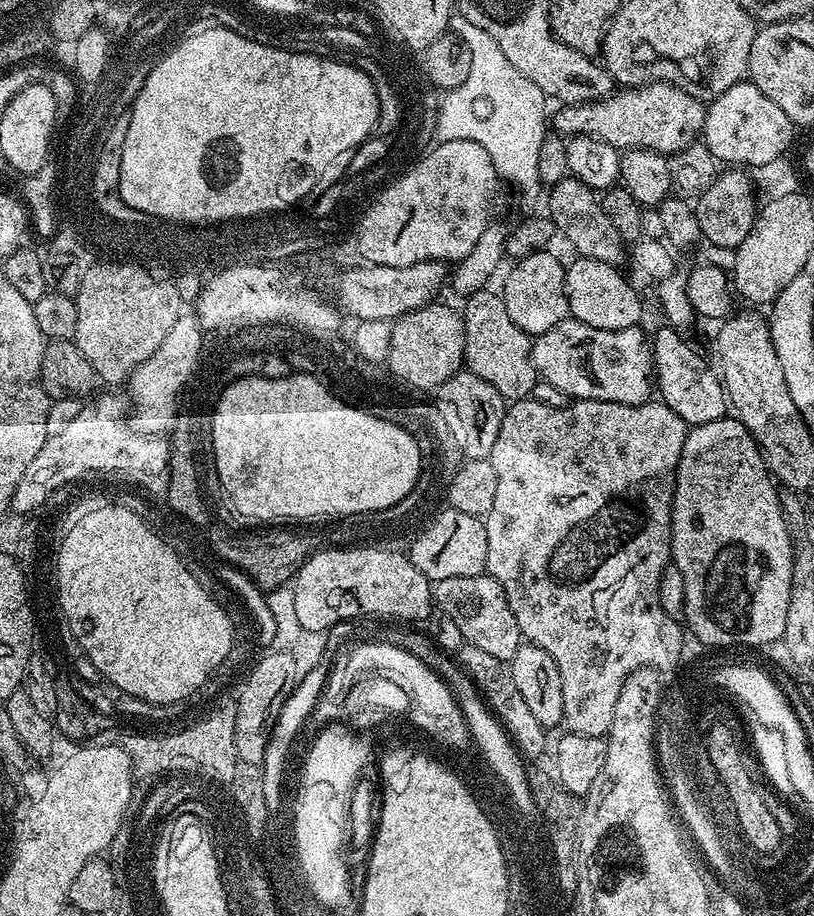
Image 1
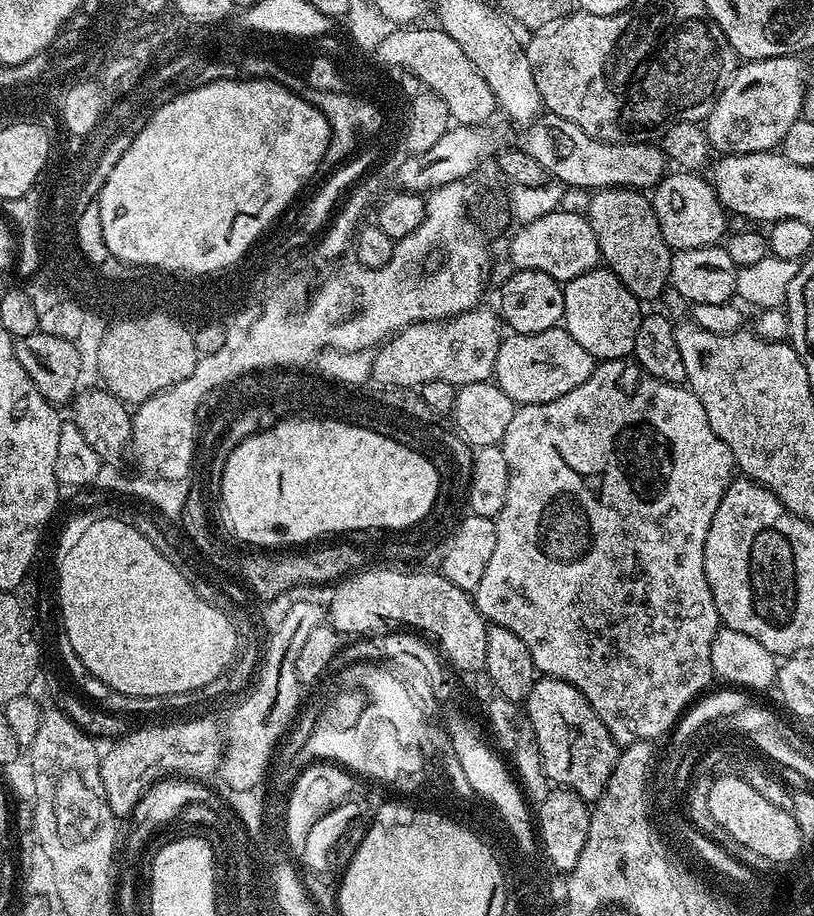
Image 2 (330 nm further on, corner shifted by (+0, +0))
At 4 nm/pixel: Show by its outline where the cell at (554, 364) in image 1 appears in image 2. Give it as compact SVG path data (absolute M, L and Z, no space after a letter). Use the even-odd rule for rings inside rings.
M563 326L525 336L508 334L500 342L494 383L517 406L554 402L554 398L570 394L574 386L582 386L582 382L590 378L596 366L597 361L586 350L586 346L578 346L578 342L574 342L574 338Z

